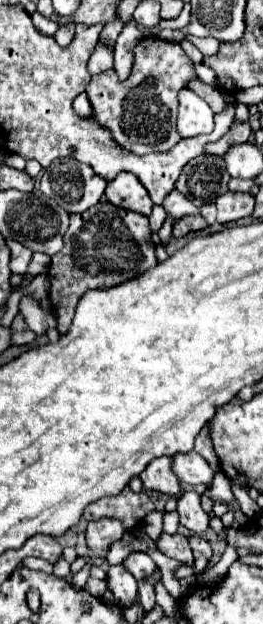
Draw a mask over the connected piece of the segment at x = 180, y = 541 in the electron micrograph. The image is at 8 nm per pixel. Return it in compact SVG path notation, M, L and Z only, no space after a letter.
M163 533L157 541L157 547L167 557L181 561L181 565L193 565L193 553L189 549L189 543L187 543L185 535L167 535L167 533Z

